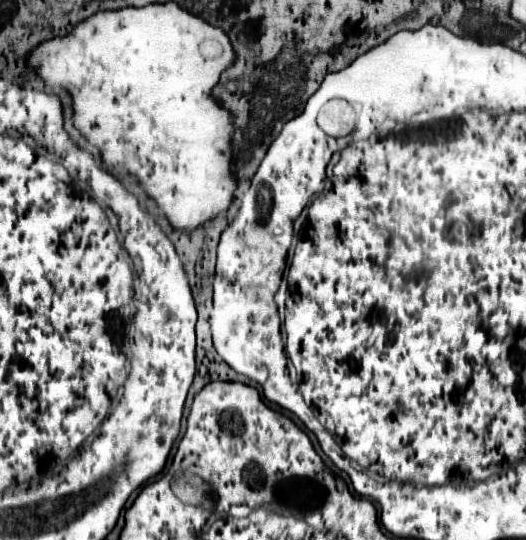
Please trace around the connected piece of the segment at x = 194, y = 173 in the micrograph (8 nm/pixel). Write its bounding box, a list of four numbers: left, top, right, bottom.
[26,2,238,234]

